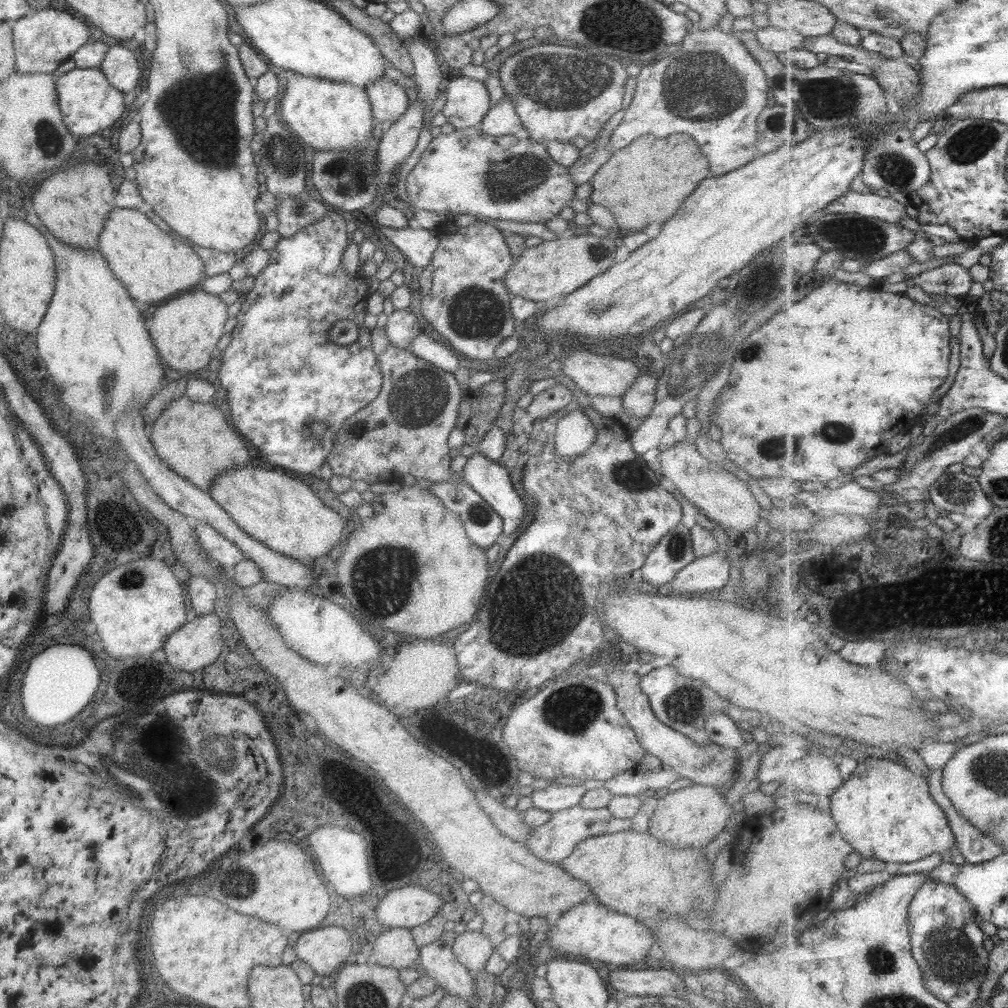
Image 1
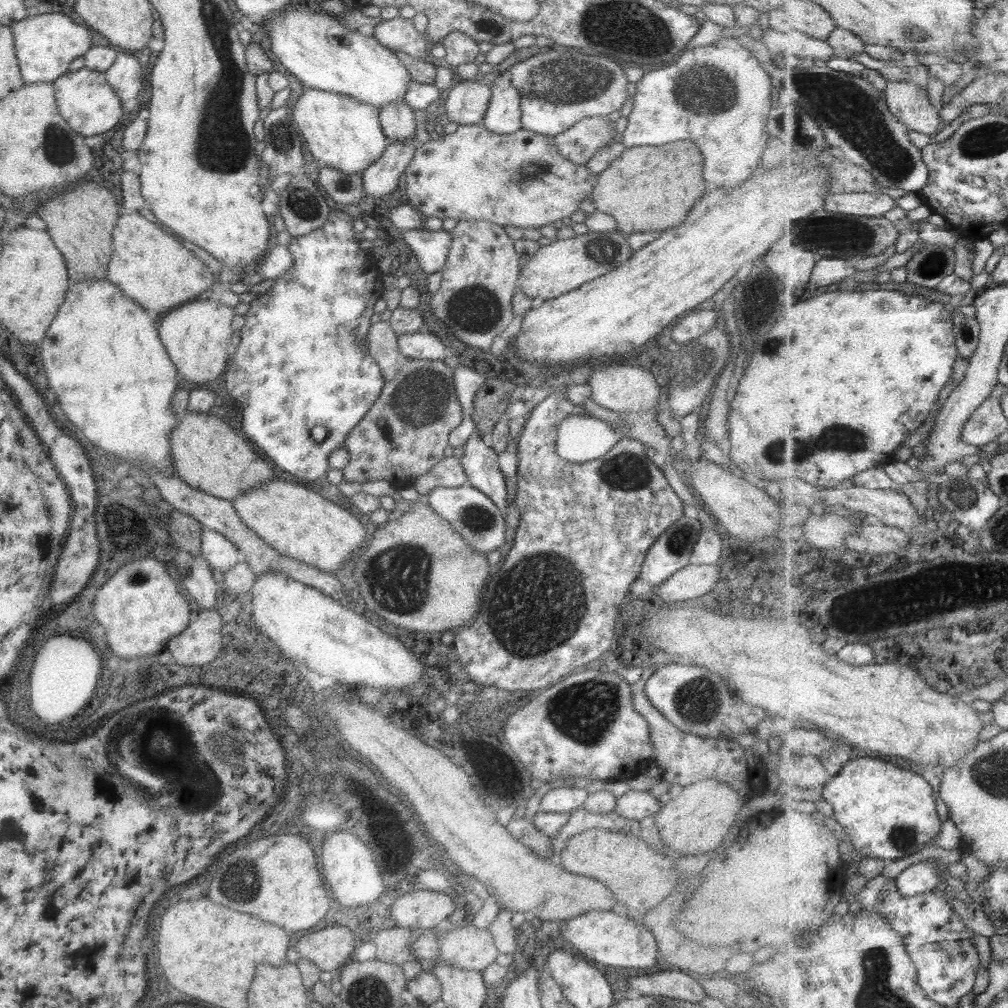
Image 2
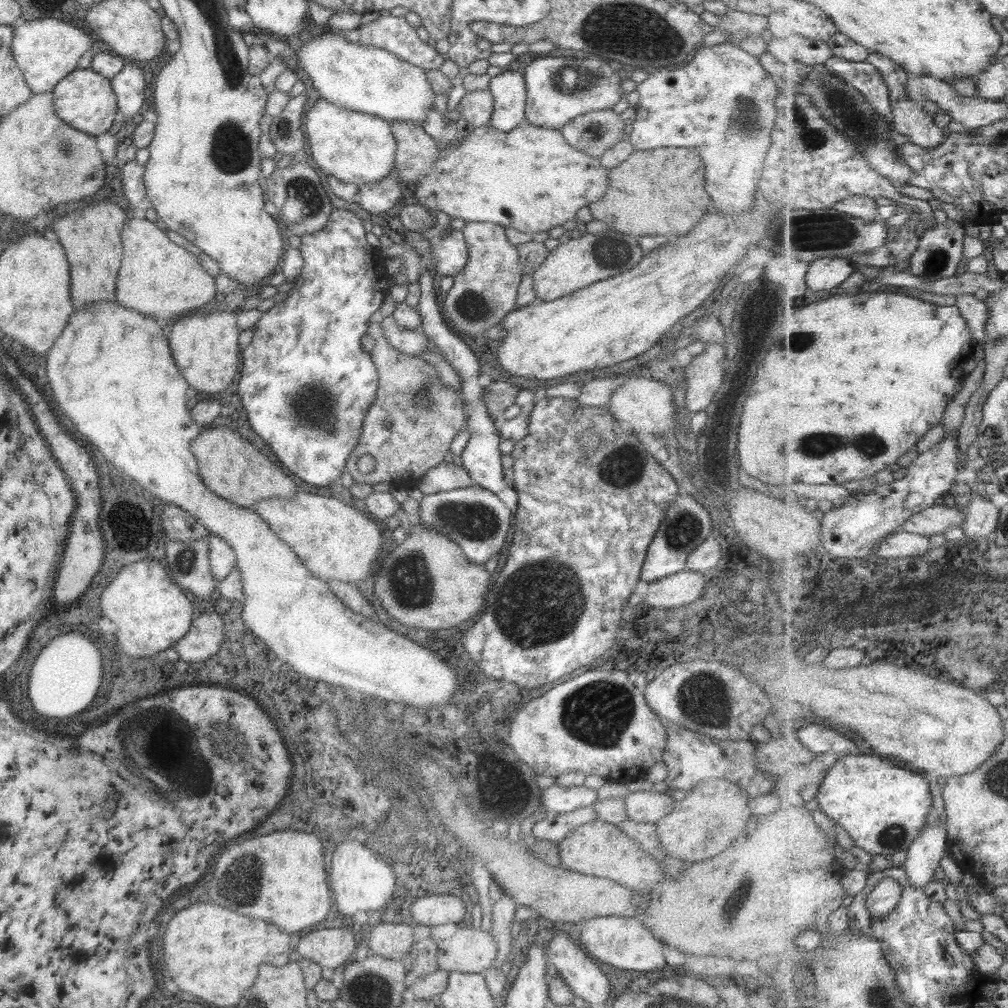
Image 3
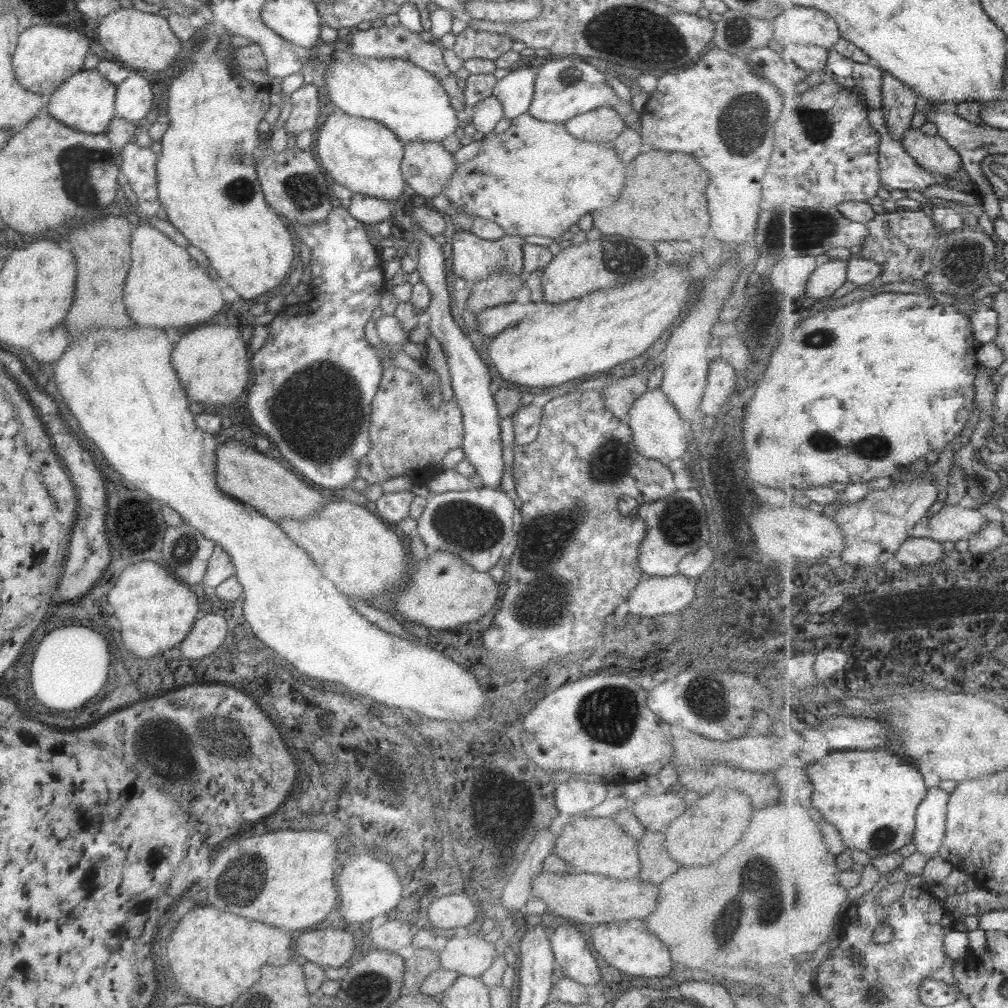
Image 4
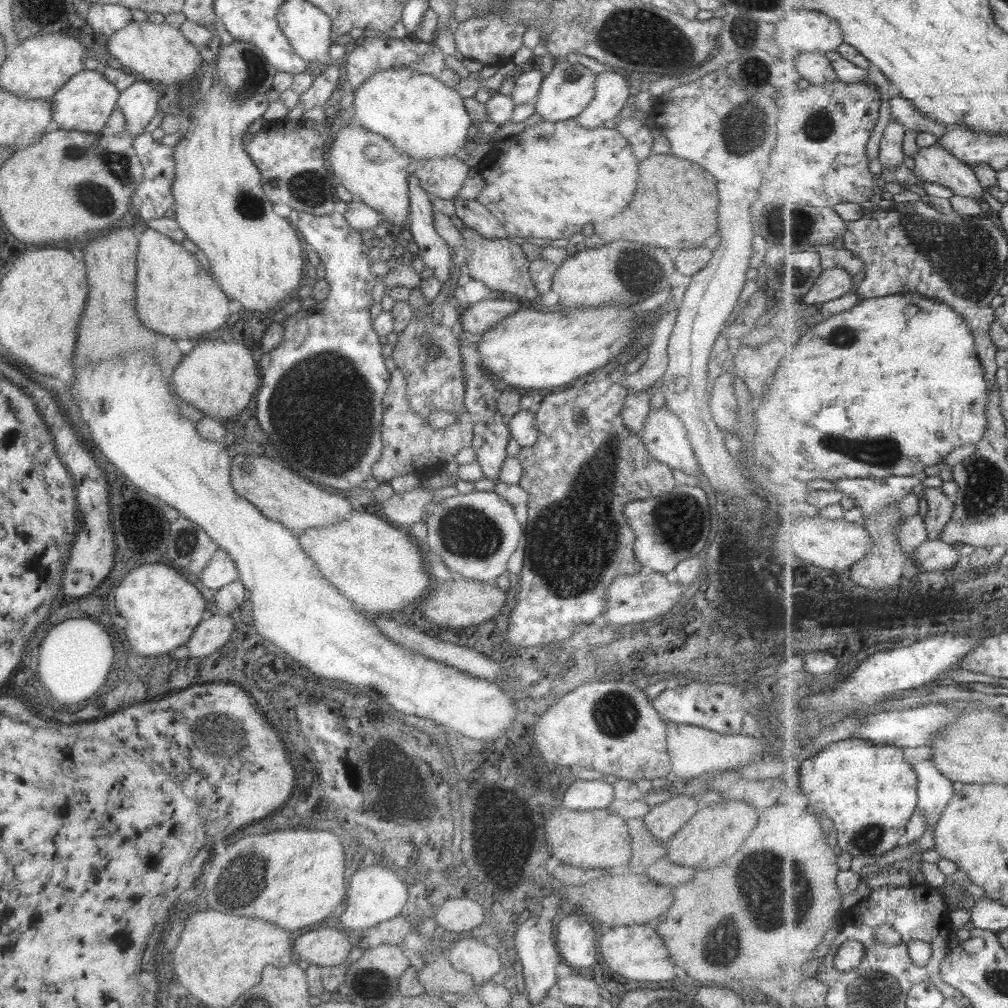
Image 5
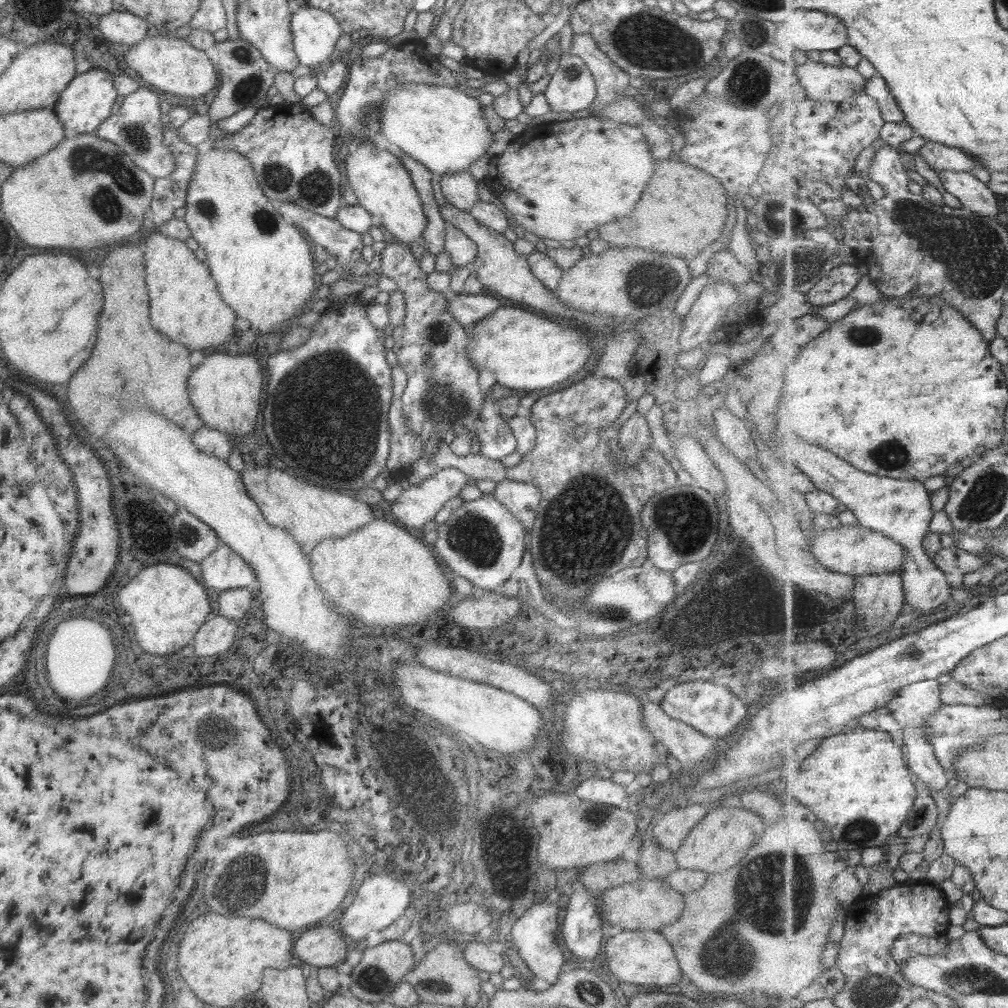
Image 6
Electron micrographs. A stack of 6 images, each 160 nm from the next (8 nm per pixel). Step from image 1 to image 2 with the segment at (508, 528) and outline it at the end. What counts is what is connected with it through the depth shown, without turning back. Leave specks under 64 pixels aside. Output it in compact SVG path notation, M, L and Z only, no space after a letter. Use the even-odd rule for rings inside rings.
M473 433L463 445L460 465L464 470L469 486L485 494L487 498L503 512L507 502L505 479L498 469L497 453L481 442L477 433Z

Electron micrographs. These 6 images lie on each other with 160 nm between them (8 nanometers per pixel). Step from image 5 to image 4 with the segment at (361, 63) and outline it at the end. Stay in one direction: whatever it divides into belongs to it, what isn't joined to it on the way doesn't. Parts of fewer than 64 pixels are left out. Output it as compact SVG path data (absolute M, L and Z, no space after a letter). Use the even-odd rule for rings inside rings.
M400 24L395 27L373 28L368 25L352 29L350 32L351 39L349 42L351 57L355 58L391 58L403 59L418 66L421 70L426 70L435 78L441 79L450 75L442 59L441 48L435 44L423 42L419 34L405 30Z

